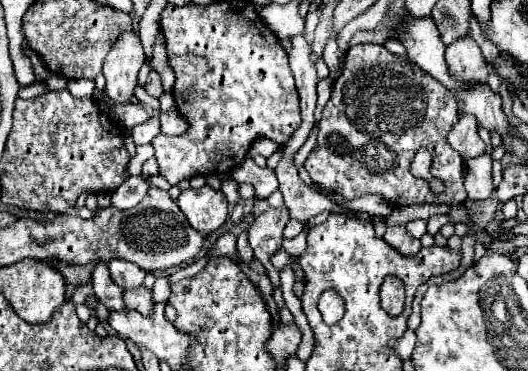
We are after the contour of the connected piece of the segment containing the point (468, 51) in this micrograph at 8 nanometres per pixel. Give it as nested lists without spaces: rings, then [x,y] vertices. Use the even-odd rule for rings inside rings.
[[[458,39],[446,49],[448,69],[456,79],[464,79],[464,83],[486,83],[488,79],[488,63],[480,53],[480,47],[474,39]]]

